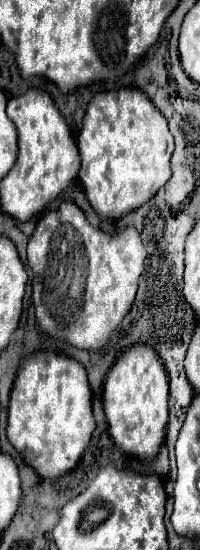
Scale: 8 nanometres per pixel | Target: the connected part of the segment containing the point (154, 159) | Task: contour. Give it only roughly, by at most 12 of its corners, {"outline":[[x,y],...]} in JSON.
{"outline":[[139,89],[91,99],[79,181],[101,219],[171,177],[167,119]]}

